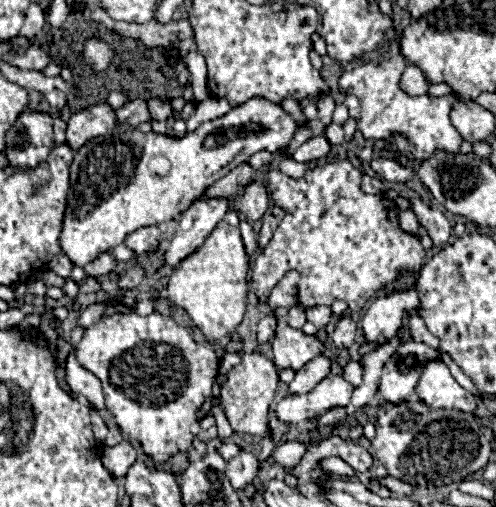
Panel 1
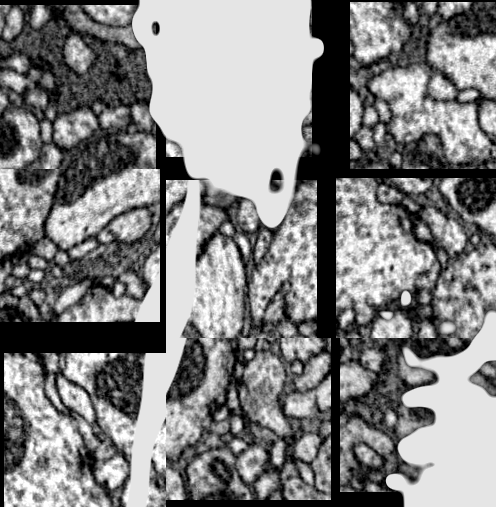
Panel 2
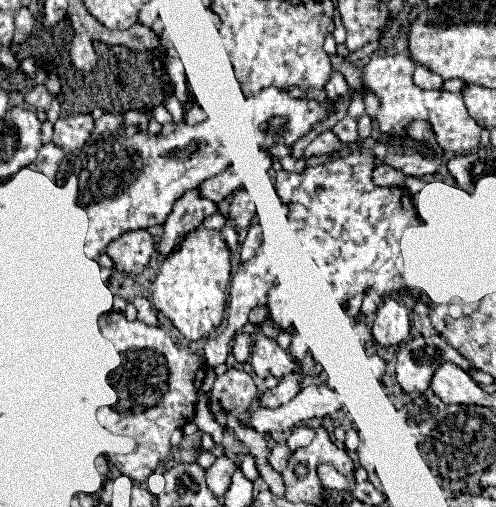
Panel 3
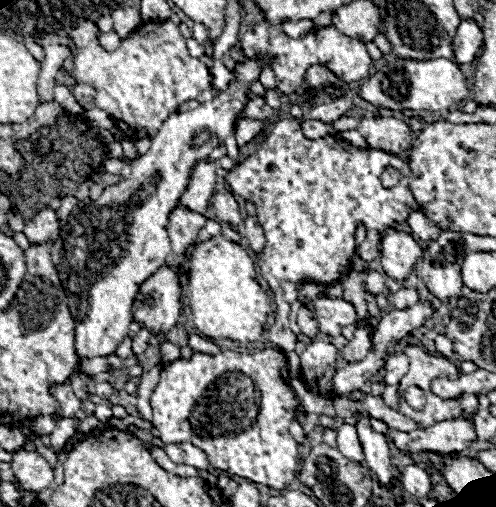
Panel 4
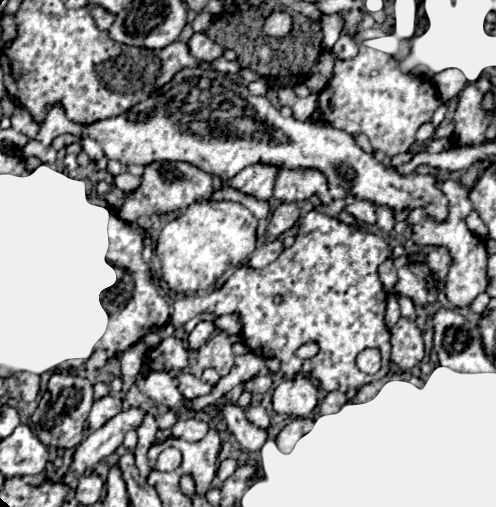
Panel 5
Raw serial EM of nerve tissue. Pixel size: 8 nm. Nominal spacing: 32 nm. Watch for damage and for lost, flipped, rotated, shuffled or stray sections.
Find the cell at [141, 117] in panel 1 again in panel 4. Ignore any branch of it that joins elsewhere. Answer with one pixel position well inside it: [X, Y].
[67, 208]

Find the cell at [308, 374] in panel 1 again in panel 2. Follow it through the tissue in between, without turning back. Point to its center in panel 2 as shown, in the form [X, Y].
[318, 368]

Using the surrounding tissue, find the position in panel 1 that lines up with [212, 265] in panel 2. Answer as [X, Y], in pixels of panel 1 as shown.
[211, 253]

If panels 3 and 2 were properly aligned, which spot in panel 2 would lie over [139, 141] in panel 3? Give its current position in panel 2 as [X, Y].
[143, 137]

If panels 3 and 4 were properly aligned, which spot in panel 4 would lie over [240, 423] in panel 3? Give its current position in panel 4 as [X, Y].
[340, 387]

